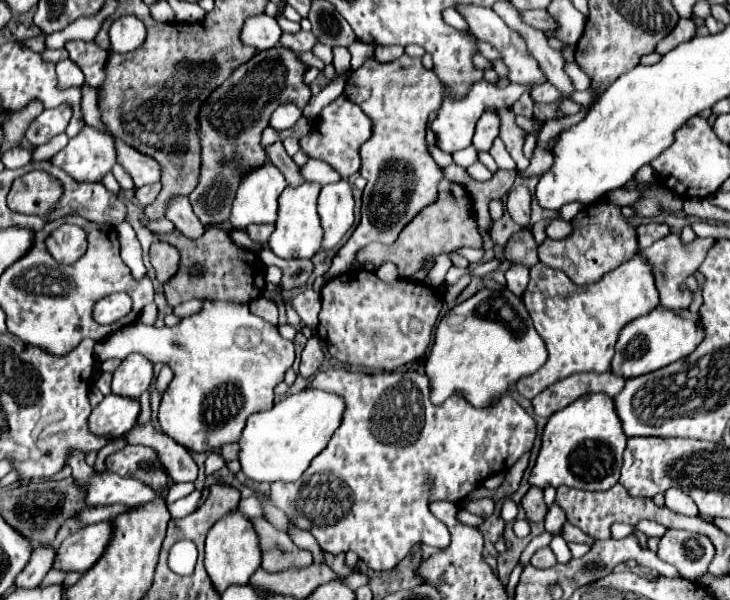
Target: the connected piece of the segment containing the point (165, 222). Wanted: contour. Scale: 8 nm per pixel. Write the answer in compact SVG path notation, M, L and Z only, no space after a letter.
M167 218L160 219L157 222L145 222L144 225L155 233L169 232L175 228Z

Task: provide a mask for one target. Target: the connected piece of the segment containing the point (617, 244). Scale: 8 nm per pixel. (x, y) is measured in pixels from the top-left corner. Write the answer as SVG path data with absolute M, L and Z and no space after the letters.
M608 202L590 204L572 220L574 232L564 240L546 238L538 248L540 262L550 268L560 268L568 274L568 278L576 284L598 282L606 272L618 268L626 260L630 260L638 250L636 228L620 214L620 208Z

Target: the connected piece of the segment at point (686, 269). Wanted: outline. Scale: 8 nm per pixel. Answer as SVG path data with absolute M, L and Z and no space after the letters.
M668 234L666 238L654 242L650 248L642 250L642 256L652 262L652 268L654 268L654 276L656 276L656 286L658 286L658 292L660 292L660 306L668 308L668 310L682 310L682 308L688 308L692 304L692 298L694 298L694 292L682 292L680 286L686 282L688 276L692 276L700 262L704 262L706 258L706 252L714 246L714 238L696 238L694 242L690 244L684 244L680 240L680 234Z

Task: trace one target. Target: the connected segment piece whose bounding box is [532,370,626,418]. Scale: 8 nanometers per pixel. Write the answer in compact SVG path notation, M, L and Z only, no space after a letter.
M602 372L602 374L572 374L568 378L562 378L560 382L548 386L548 390L540 392L534 400L534 412L538 416L552 416L554 412L566 408L572 400L578 400L584 394L604 392L608 396L616 396L624 388L626 380L616 376L614 372Z

